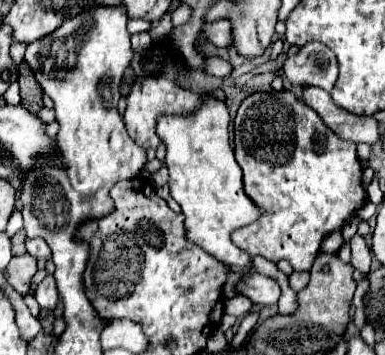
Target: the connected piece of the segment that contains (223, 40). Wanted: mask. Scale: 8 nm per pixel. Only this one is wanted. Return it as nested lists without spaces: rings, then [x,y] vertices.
[[[222,18],[214,22],[206,22],[204,32],[208,32],[208,42],[214,46],[230,46],[232,44],[232,22]]]

